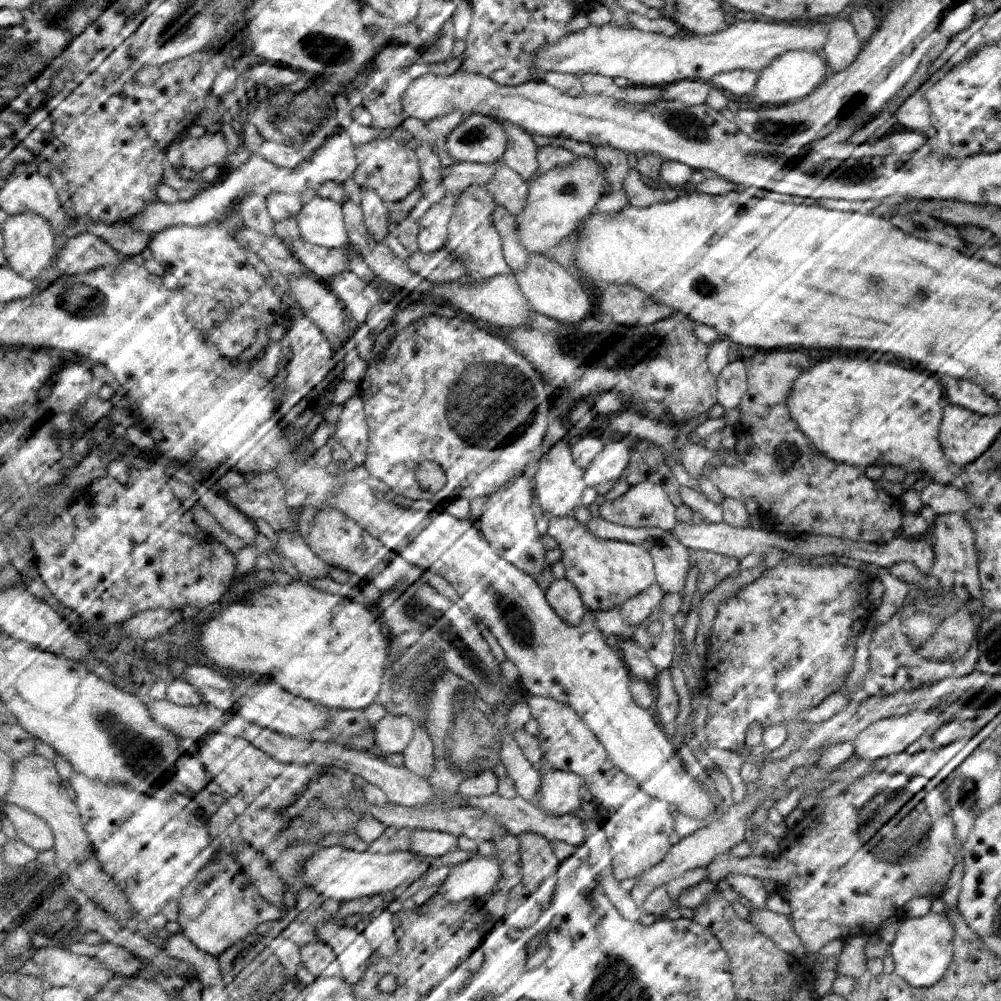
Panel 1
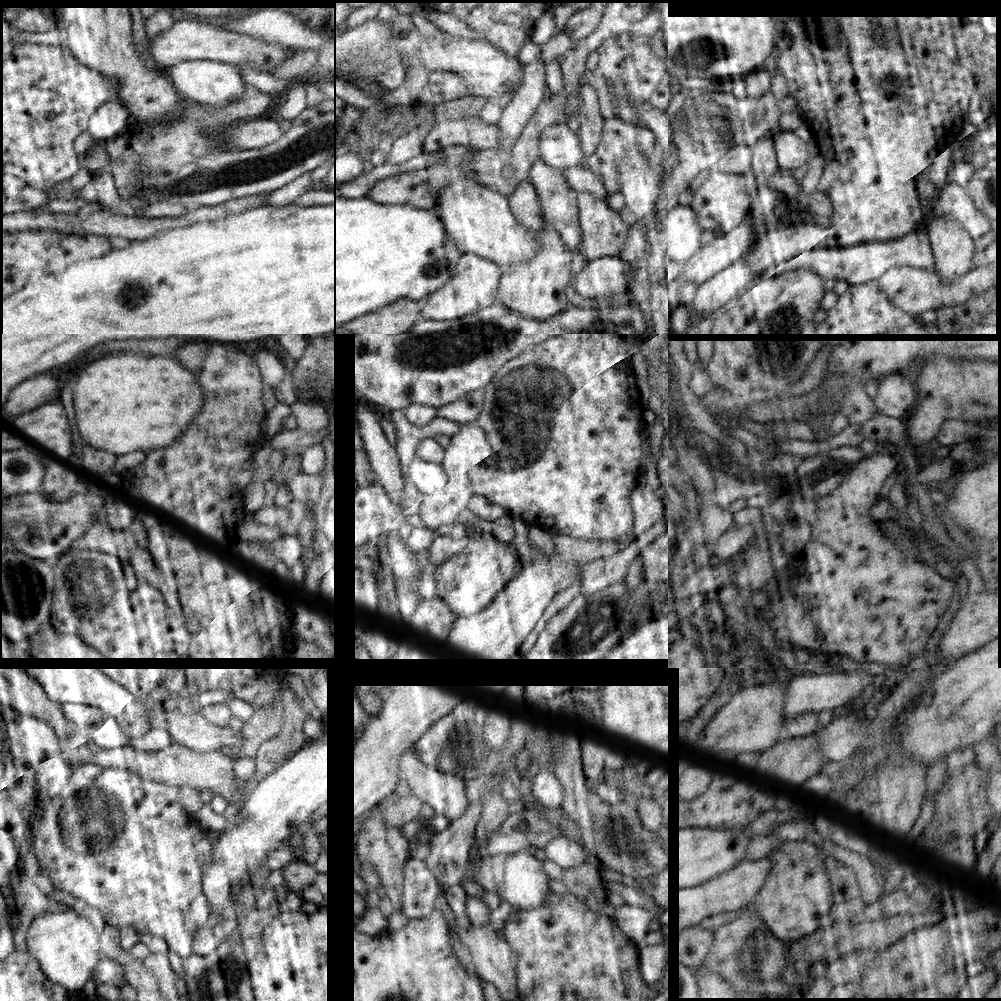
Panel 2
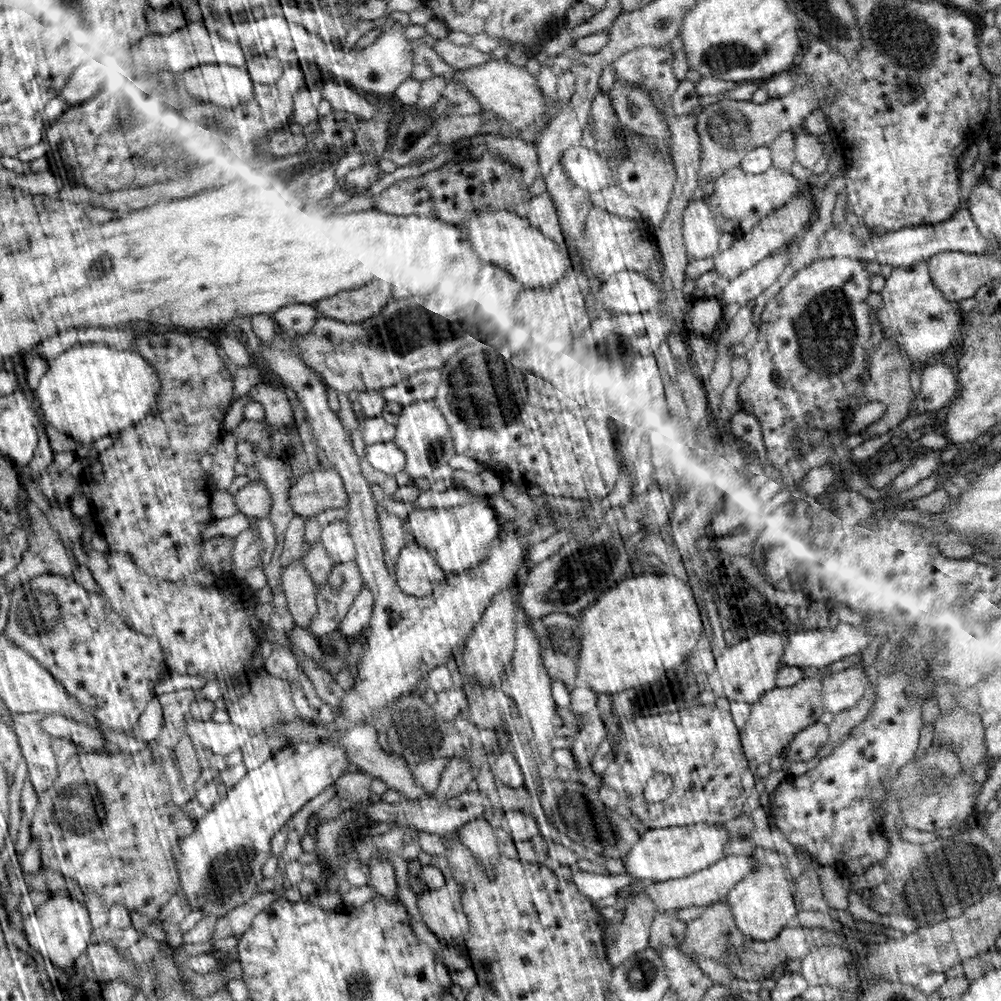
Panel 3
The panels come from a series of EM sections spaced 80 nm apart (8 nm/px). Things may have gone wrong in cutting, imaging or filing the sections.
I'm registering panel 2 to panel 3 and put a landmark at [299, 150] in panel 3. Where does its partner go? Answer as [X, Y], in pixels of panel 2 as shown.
[285, 143]

